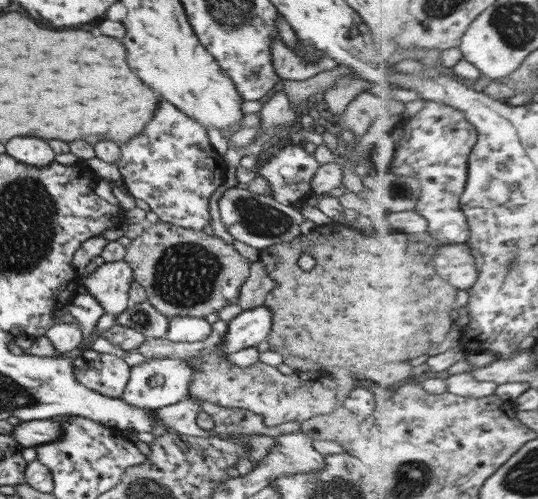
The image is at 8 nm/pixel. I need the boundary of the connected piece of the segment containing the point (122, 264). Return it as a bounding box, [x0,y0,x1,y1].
[80,258,134,317]

